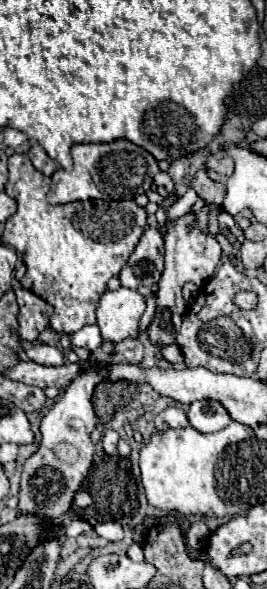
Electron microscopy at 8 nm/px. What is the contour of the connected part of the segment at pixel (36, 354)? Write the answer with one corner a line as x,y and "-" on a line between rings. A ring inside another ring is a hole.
30,345
26,349
26,355
30,361
38,363
38,365
46,365
46,367
60,367
64,365
64,353
56,347
50,347
50,345

